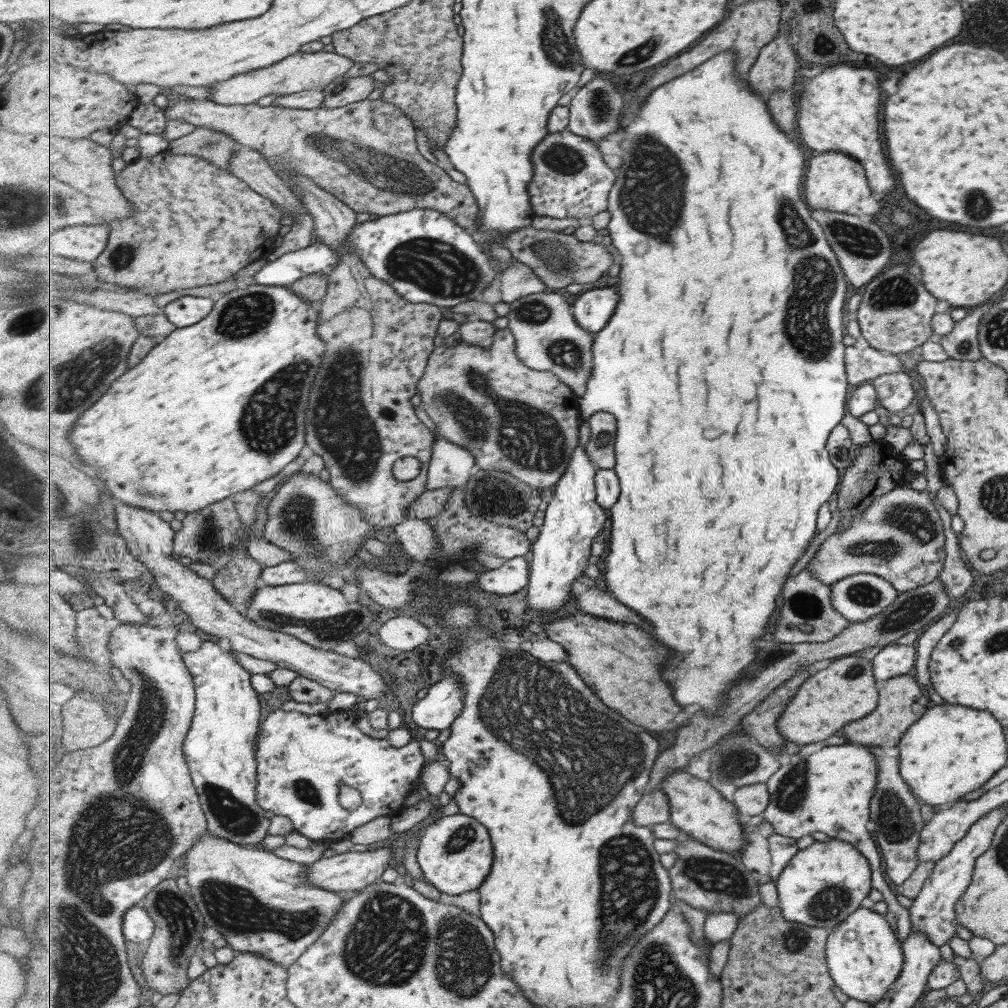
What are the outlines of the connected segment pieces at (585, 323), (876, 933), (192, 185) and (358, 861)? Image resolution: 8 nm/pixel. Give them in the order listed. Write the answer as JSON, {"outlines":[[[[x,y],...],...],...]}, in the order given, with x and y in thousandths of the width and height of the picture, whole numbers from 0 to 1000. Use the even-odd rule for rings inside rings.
{"outlines":[[[[612,284],[582,288],[567,302],[570,317],[588,331],[596,329],[604,322],[616,298]]],[[[863,898],[851,900],[843,910],[828,918],[820,931],[820,959],[828,978],[843,991],[868,996],[894,965],[896,947],[893,937],[877,909],[864,904]]],[[[162,150],[151,156],[137,156],[115,172],[115,177],[125,195],[138,205],[138,211],[132,217],[115,216],[107,221],[109,240],[101,254],[94,259],[92,275],[151,295],[227,278],[273,246],[271,240],[277,233],[279,218],[284,212],[229,168],[220,167],[218,161],[207,161],[195,153]]],[[[385,840],[360,845],[344,844],[330,850],[320,850],[311,857],[305,857],[308,861],[304,865],[304,870],[308,876],[322,883],[333,886],[354,886],[377,873],[380,865],[386,861],[388,849],[390,849],[390,843]]]]}

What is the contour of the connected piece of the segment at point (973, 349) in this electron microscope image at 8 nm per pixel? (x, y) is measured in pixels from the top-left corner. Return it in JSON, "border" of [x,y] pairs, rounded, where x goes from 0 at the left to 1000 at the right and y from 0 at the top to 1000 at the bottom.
{"border":[[[980,301],[970,303],[965,311],[946,319],[945,325],[933,333],[932,340],[941,356],[967,358],[974,354],[970,346],[969,326],[972,313],[979,307]]]}

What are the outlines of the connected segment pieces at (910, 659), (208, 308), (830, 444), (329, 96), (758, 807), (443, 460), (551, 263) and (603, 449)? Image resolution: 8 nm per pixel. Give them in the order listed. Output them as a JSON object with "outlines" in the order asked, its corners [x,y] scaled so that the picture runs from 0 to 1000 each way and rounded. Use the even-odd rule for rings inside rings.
{"outlines":[[[[889,637],[873,643],[863,655],[866,673],[873,678],[886,671],[898,670],[907,663],[908,647],[904,640]]],[[[184,293],[168,300],[163,305],[166,315],[176,325],[191,323],[207,313],[214,301],[211,294],[193,295]]],[[[830,421],[819,436],[818,446],[824,460],[828,464],[836,465],[844,461],[846,454],[852,451],[853,444],[843,436],[840,425]]],[[[368,75],[354,77],[337,76],[335,80],[321,87],[322,107],[340,107],[341,105],[355,102],[366,97],[366,93],[377,84]]],[[[761,777],[732,781],[728,786],[727,796],[736,810],[757,809],[765,796],[764,783]]],[[[438,435],[431,440],[431,453],[425,466],[424,487],[443,483],[461,483],[467,475],[465,468],[474,461],[466,444],[455,442]]],[[[526,223],[502,232],[498,236],[501,244],[509,255],[526,264],[535,276],[547,287],[561,286],[564,282],[584,282],[594,278],[608,262],[614,260],[614,252],[594,241],[594,237],[586,240],[576,240],[569,232],[560,232],[557,229],[534,228]]],[[[605,409],[587,411],[582,417],[586,434],[581,446],[593,465],[610,465],[613,415]]]]}

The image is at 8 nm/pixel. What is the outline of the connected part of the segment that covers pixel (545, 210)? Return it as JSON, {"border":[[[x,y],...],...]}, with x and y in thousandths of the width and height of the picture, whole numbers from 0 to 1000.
{"border":[[[564,129],[546,131],[529,149],[529,162],[531,179],[525,188],[530,209],[535,215],[585,219],[591,212],[603,208],[605,192],[613,178],[612,170],[604,167],[594,144],[584,136],[574,135]]]}

